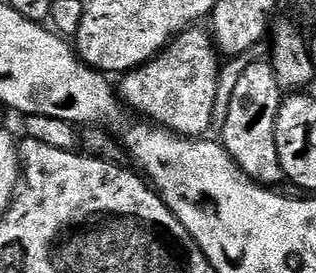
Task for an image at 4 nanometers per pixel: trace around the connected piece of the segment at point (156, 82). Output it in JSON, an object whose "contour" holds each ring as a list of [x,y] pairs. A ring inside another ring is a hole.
{"contour":[[[192,27],[183,30],[178,37],[174,37],[170,43],[158,53],[157,56],[139,65],[129,73],[122,74],[118,82],[117,93],[122,104],[128,110],[136,109],[140,118],[154,123],[160,127],[166,127],[172,133],[178,133],[181,137],[202,138],[203,133],[211,125],[215,117],[215,100],[219,97],[219,61],[220,54],[215,47],[215,41],[210,32],[203,27]]]}

